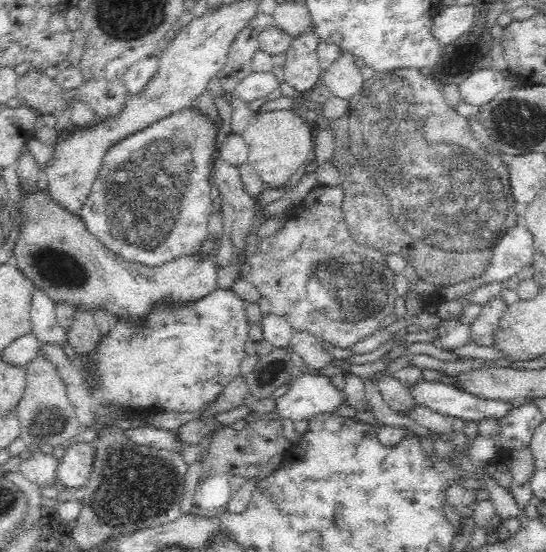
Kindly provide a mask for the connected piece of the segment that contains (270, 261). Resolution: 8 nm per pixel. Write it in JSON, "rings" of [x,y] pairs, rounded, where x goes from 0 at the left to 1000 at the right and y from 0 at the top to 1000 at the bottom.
{"rings":[[[582,333],[544,368],[542,377],[538,377],[527,399],[516,411],[502,420],[498,428],[476,431],[463,415],[451,429],[452,446],[449,453],[449,473],[441,486],[440,504],[460,511],[469,520],[469,527],[473,527],[480,538],[491,542],[496,551],[496,567],[505,572],[520,574],[535,589],[538,598],[566,601],[582,612],[582,616],[601,620],[601,623],[608,623],[610,627],[641,630],[647,623],[652,623],[652,620],[670,614],[683,601],[696,596],[696,585],[703,574],[722,567],[722,545],[725,545],[727,529],[722,520],[723,495],[707,478],[707,462],[687,449],[668,447],[656,442],[647,429],[641,428],[626,377],[628,359],[630,346],[623,335],[603,337]]]}

